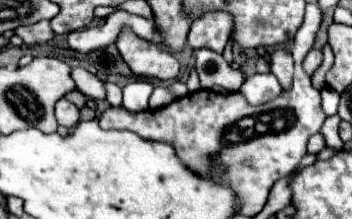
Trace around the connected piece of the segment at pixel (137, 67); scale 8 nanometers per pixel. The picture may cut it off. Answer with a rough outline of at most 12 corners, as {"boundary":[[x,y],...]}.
{"boundary":[[129,26],[117,48],[135,76],[175,80],[177,58]]}

